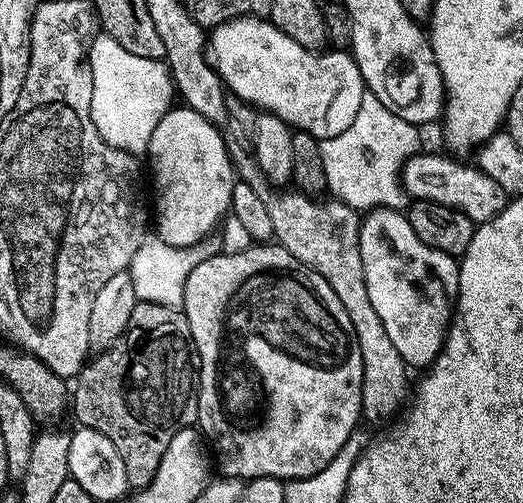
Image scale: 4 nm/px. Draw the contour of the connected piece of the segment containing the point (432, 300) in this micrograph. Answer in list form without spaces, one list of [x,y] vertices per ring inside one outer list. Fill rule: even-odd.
[[[374,208],[364,215],[361,224],[361,255],[363,270],[367,280],[367,296],[371,296],[371,305],[379,312],[379,320],[399,351],[399,356],[408,367],[430,367],[441,352],[452,321],[458,294],[458,261],[447,253],[425,245],[415,235],[408,217],[399,210]]]

